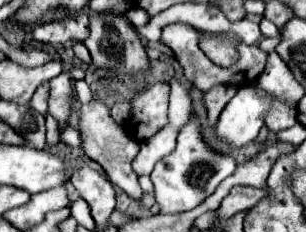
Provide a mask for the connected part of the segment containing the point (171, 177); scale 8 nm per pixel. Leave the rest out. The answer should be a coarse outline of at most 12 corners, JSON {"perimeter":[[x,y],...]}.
{"perimeter":[[195,117],[179,133],[177,165],[151,175],[161,213],[201,205],[235,171]]}

